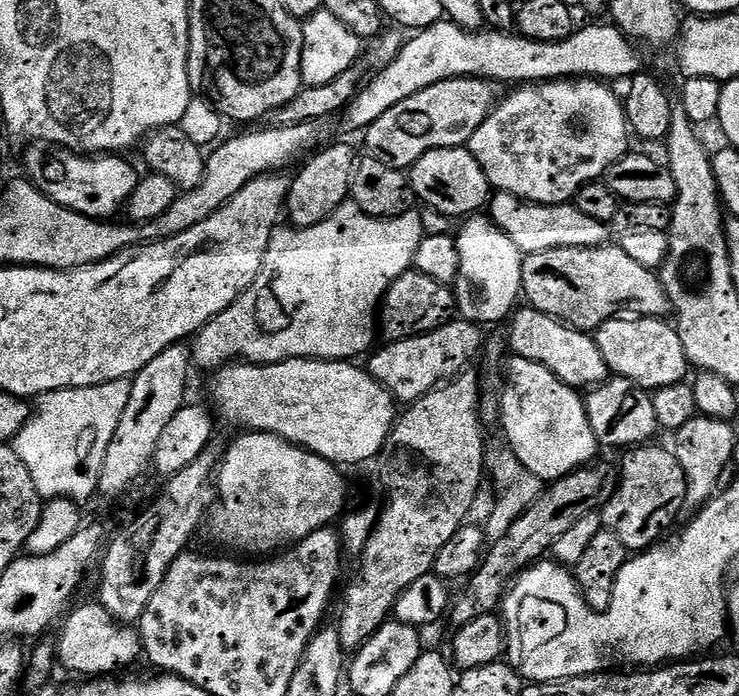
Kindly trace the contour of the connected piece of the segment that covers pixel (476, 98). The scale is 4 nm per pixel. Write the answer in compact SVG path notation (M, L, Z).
M459 76L442 82L434 82L426 86L426 90L418 90L418 94L398 102L398 106L390 106L390 110L386 110L386 114L382 114L378 122L374 122L366 129L363 136L364 144L368 147L367 155L374 157L378 162L386 162L386 166L408 170L418 162L418 158L422 158L422 154L430 150L459 148L467 145L474 130L478 130L478 126L486 122L486 118L498 103L498 95L496 96L492 88L495 87L489 81L477 80L475 76Z

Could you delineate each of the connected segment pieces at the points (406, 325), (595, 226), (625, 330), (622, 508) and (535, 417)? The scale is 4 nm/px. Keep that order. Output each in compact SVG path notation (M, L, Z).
M415 270L403 272L388 287L388 292L378 308L378 324L384 331L384 340L395 342L420 336L424 332L432 332L440 328L457 315L455 291L449 285L434 282L434 278L426 278L426 274Z
M496 192L490 200L490 219L518 246L521 252L545 252L559 248L600 248L609 243L609 225L582 214L575 203L529 204L509 192Z
M617 318L608 320L596 329L594 339L598 350L606 358L609 373L619 379L634 382L640 388L655 390L674 386L690 372L686 354L682 350L680 334L664 318Z
M636 446L625 455L629 456L620 468L620 485L602 504L603 527L617 535L632 554L653 547L675 522L676 515L685 511L688 499L688 483L675 451L652 447Z
M513 359L508 368L508 385L498 400L498 418L504 422L507 447L534 474L545 482L560 480L577 469L591 465L598 451L590 424L585 397L562 383L546 366L533 360Z

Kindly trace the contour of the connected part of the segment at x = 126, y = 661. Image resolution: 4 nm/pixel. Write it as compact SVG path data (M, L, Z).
M99 602L75 607L63 621L64 628L57 639L57 659L68 670L104 676L120 666L130 665L143 653L140 633L131 625L121 623Z

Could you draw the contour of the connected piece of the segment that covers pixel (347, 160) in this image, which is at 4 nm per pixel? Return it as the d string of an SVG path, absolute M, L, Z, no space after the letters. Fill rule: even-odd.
M332 144L324 148L300 173L291 177L288 185L286 216L298 228L321 224L338 206L349 199L352 190L352 174L356 170L358 155L348 144Z

